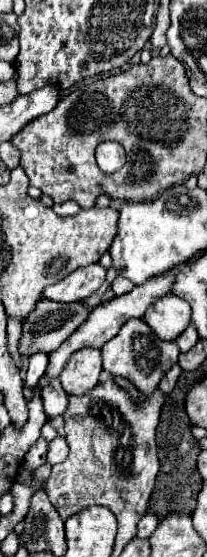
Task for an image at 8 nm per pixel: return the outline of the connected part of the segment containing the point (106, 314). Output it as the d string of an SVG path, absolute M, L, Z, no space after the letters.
M175 266L175 270L171 270L171 274L165 274L163 278L151 278L151 282L145 282L143 286L135 286L131 292L127 292L127 294L123 294L123 296L117 296L117 298L109 300L107 304L97 306L97 308L89 314L89 318L85 320L85 324L81 324L57 350L51 352L49 364L47 364L47 370L45 370L43 378L45 378L45 380L47 380L47 378L59 378L65 362L67 362L77 350L81 350L81 348L101 348L105 342L109 342L109 340L119 332L119 328L123 326L123 322L127 322L129 318L143 318L145 310L147 310L157 298L161 298L161 296L165 296L165 294L171 292L171 286L175 284L175 278L177 278L177 274L179 274L181 268L183 268L183 266Z

